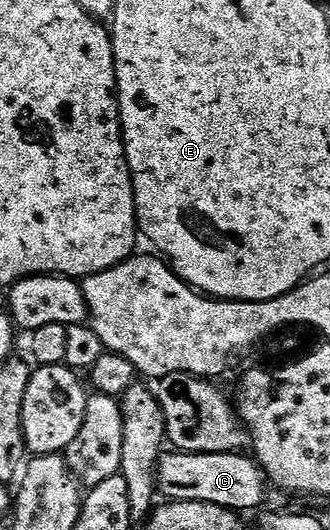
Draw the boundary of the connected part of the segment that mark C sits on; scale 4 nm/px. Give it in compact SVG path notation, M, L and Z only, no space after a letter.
M166 452L158 459L156 490L163 499L176 502L207 502L225 510L254 510L266 498L268 479L253 457L242 452L184 454Z

